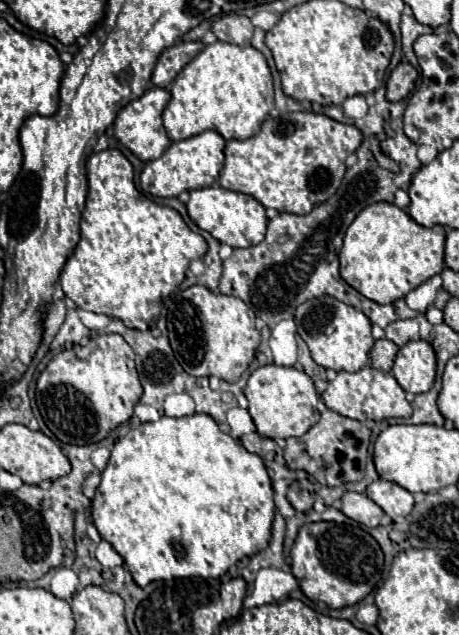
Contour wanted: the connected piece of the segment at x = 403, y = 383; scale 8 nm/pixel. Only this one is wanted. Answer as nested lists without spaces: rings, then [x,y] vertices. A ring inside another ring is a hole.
[[[417,340],[399,348],[393,364],[393,376],[405,392],[421,394],[433,386],[435,368],[437,360],[433,348],[427,342]]]

